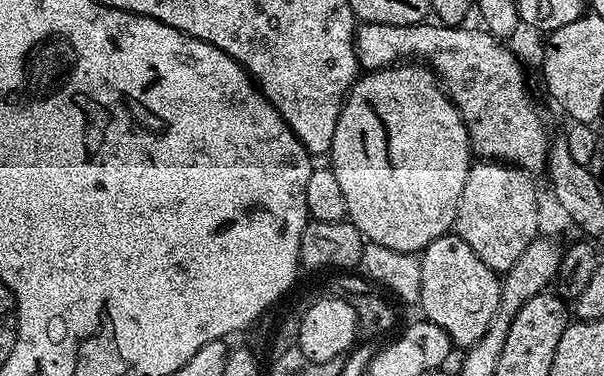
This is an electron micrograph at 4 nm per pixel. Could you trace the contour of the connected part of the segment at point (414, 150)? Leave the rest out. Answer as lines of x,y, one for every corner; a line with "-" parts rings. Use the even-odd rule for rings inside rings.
402,62
393,65
392,68
381,68
377,72
365,72
349,89
349,95
345,98
345,105
341,107
341,113
335,126
335,138
331,149
332,156
331,167
335,178
339,181
339,187
343,189
343,199
347,202
345,215
348,223
355,225
368,243
387,246
387,250
417,254
431,242
435,242
435,238
446,235
452,229
455,214
459,210
459,198
463,195
463,185
467,182
471,163
471,149
467,126
463,122
459,110
451,102
451,98
447,95
445,89
441,87
432,68
420,62

